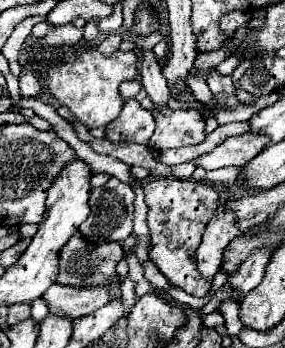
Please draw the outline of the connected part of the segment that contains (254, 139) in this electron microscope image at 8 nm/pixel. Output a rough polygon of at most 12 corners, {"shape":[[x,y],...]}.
{"shape":[[256,133],[228,137],[194,159],[196,167],[246,165],[268,143]]}

